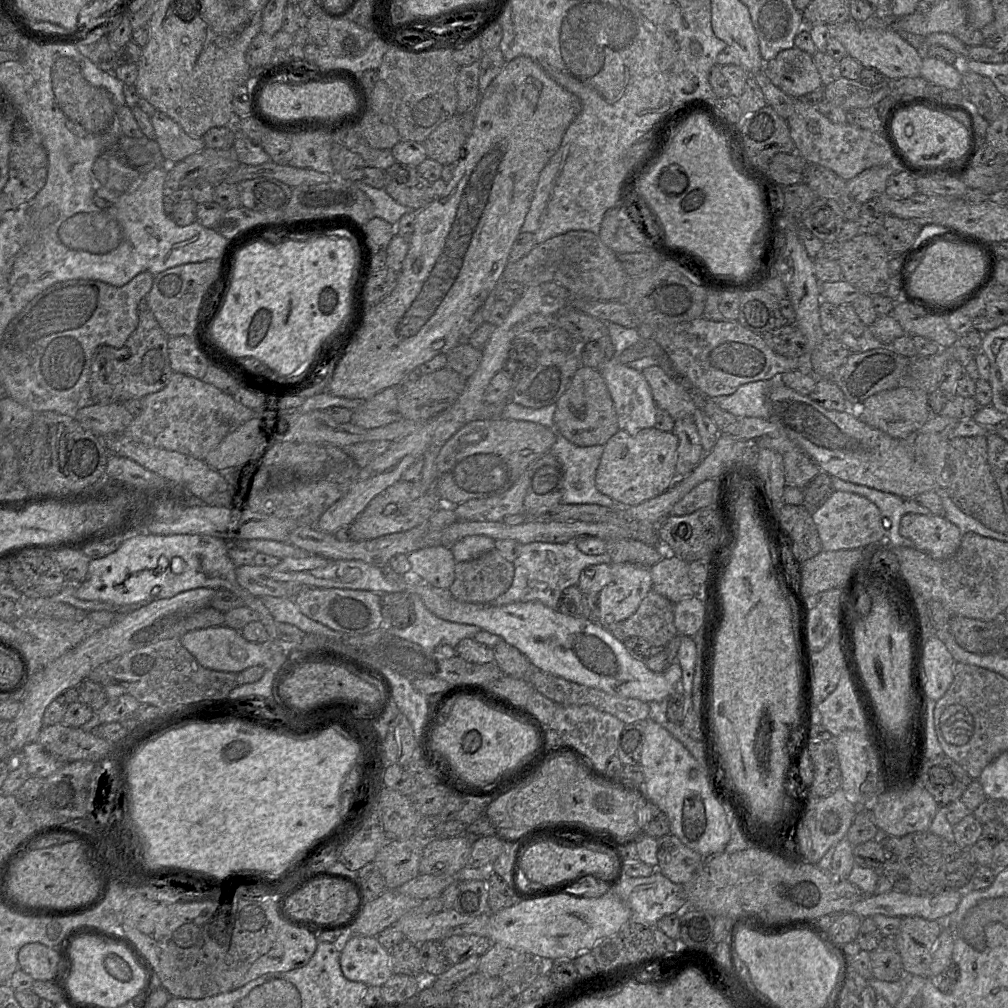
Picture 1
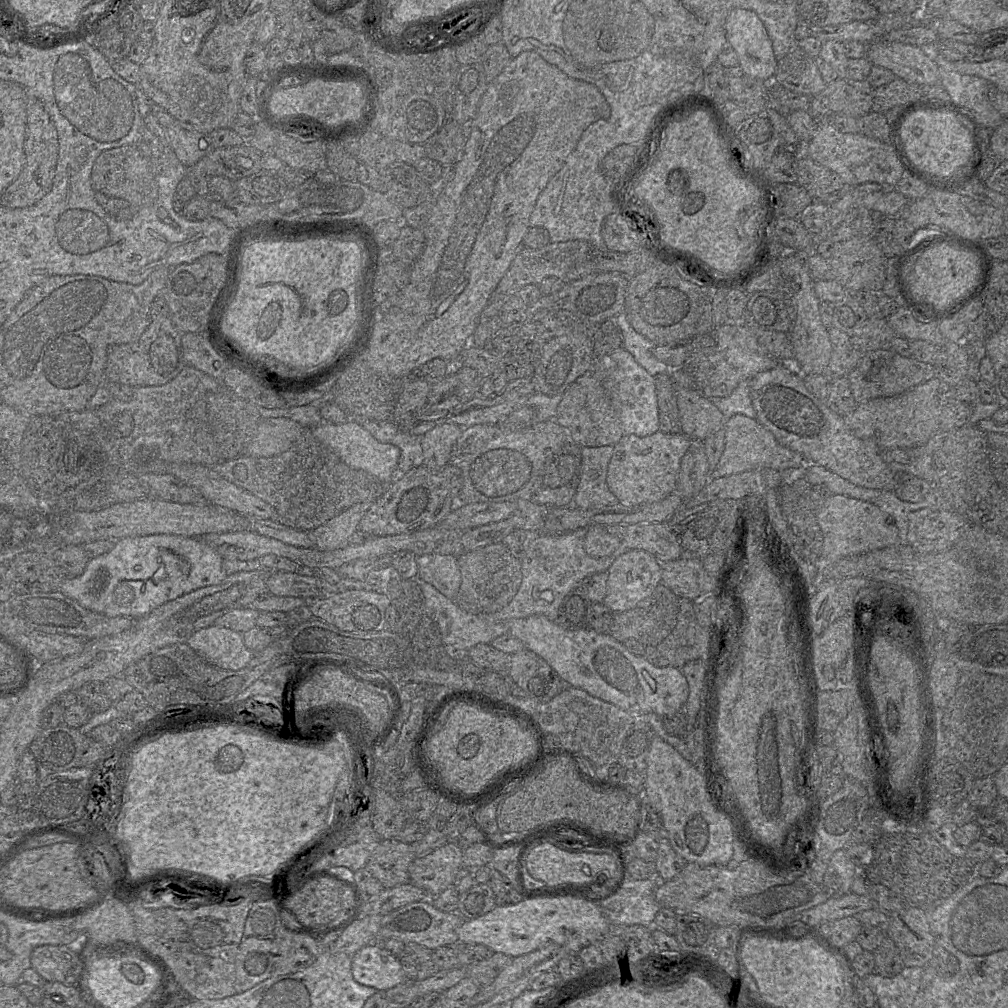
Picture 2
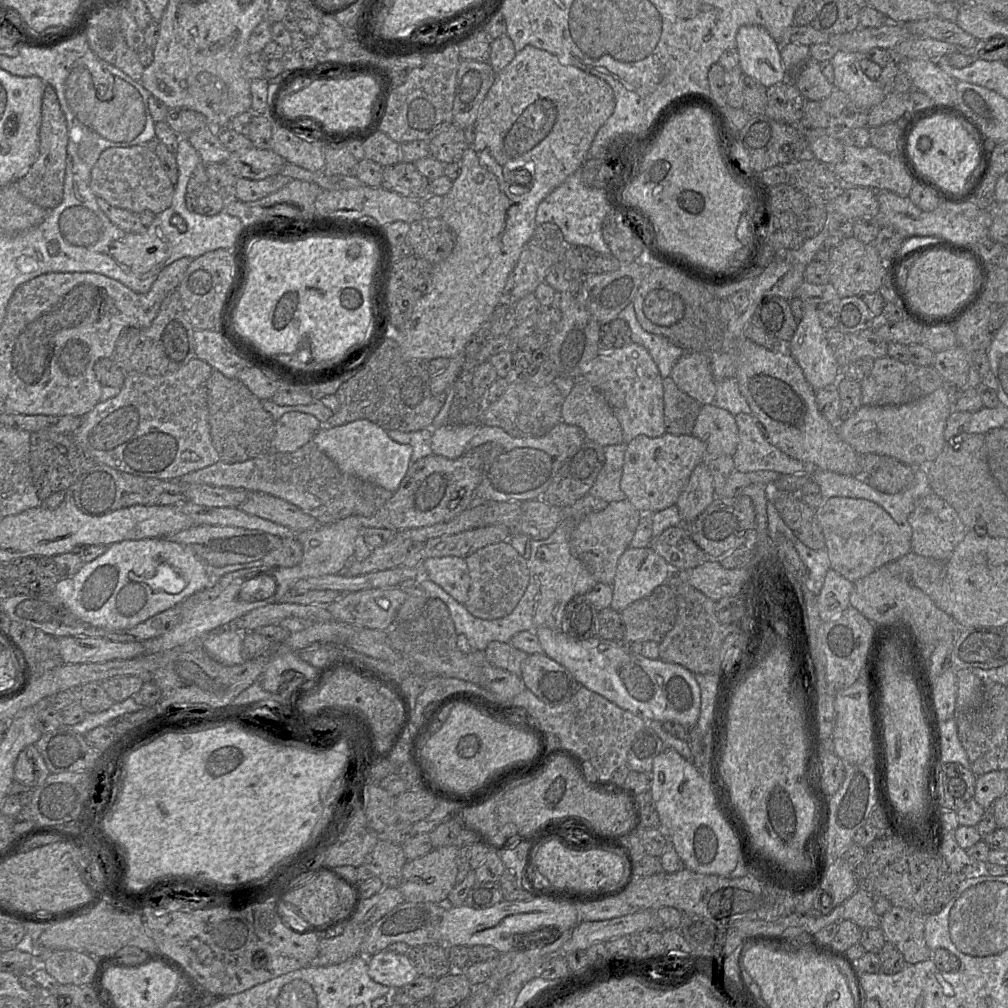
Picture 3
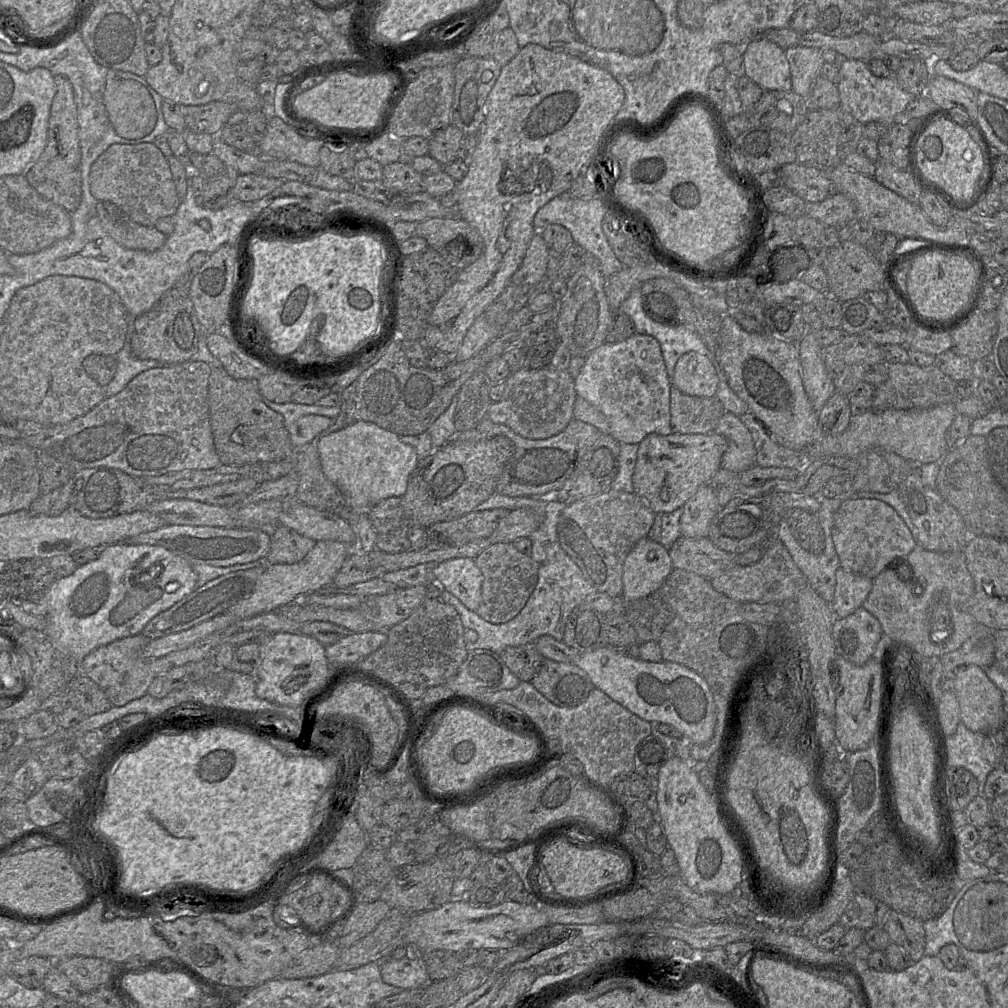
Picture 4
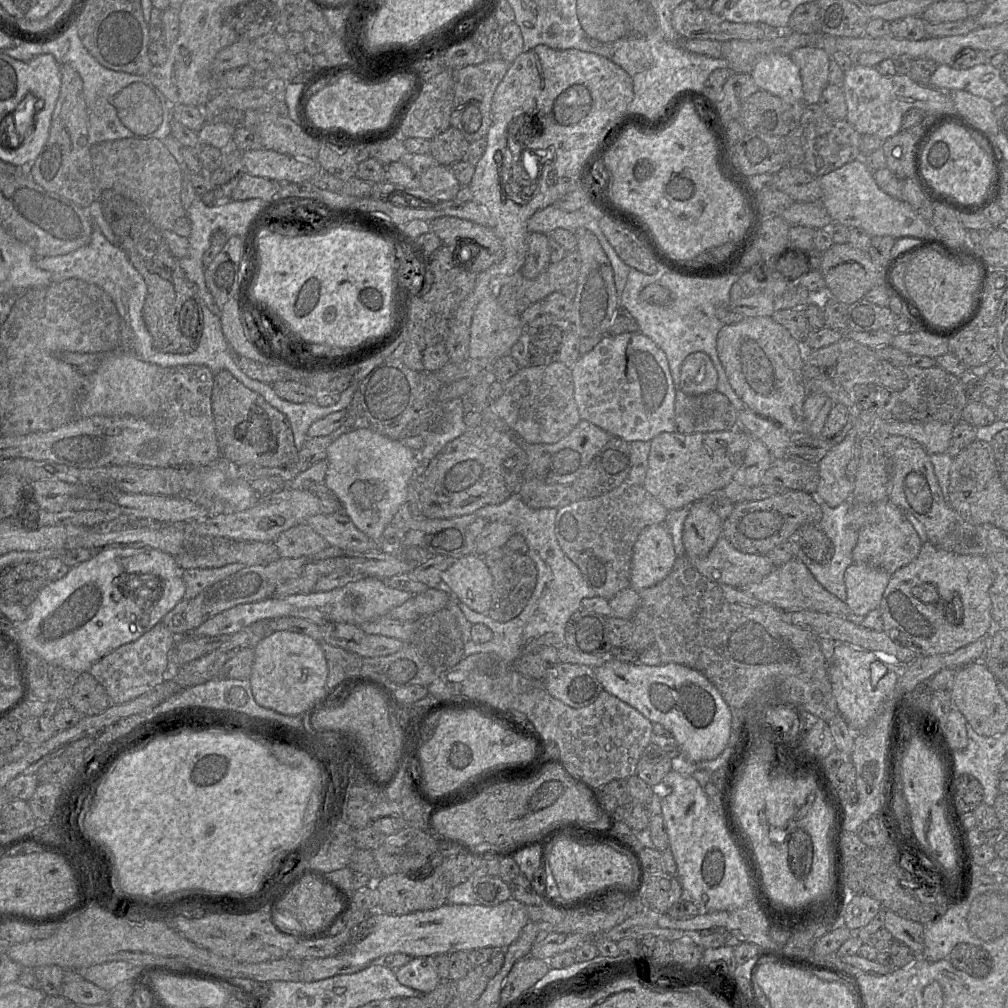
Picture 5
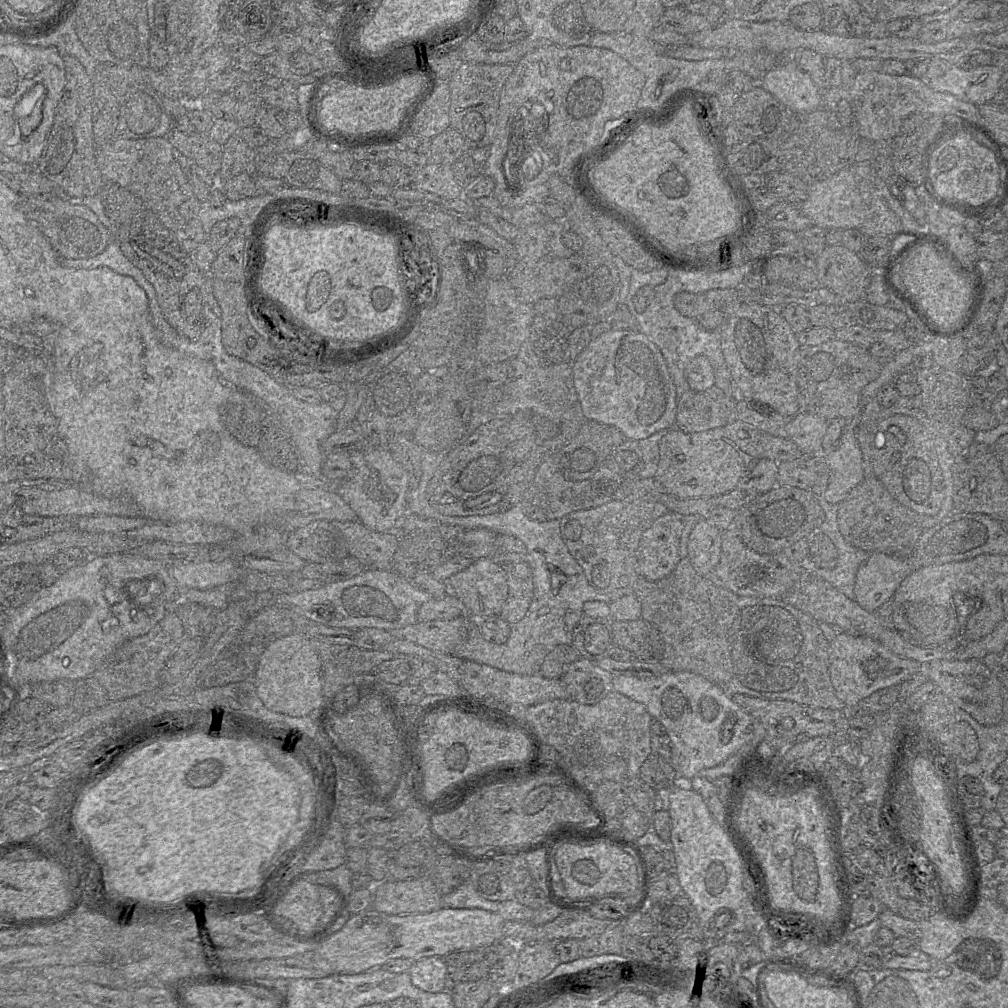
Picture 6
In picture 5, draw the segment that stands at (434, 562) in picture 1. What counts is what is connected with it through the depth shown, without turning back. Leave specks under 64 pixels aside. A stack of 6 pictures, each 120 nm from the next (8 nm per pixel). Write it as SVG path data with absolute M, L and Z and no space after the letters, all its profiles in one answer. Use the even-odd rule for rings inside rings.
M468 554L457 559L441 573L439 589L446 589L451 596L478 613L487 613L493 595L493 577L482 556Z

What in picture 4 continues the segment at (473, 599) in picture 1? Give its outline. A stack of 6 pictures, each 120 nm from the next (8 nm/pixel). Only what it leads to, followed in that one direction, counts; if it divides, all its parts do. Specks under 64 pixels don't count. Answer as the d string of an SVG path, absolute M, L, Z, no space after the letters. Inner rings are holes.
M493 543L475 558L483 574L482 602L477 614L488 622L500 624L514 618L525 606L538 580L538 563L518 551L512 543Z

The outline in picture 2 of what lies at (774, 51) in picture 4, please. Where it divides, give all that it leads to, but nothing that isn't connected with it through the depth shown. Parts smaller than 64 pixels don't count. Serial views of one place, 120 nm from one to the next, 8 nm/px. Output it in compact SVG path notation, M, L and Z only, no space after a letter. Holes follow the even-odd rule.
M733 9L727 16L725 30L728 46L736 52L738 66L742 69L746 77L759 79L763 82L772 82L778 58L773 52L772 42L767 30L757 14L747 9Z

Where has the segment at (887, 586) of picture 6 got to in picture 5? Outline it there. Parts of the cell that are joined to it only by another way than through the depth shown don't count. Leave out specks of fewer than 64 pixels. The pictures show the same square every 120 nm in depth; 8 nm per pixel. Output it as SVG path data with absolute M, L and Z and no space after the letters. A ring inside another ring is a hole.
M852 563L845 571L846 604L850 607L852 618L861 619L869 612L879 607L884 591L888 585L891 574L883 569L865 563Z

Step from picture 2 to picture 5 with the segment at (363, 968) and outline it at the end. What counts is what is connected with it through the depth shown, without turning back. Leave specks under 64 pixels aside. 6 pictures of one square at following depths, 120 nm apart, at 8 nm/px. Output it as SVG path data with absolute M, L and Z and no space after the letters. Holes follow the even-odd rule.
M413 957L410 962L395 970L397 980L418 992L428 993L440 983L433 957Z

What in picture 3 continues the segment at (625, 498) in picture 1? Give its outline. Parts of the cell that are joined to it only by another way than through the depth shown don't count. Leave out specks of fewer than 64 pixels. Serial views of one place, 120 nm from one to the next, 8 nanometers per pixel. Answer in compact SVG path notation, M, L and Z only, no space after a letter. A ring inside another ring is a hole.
M666 432L659 437L638 435L629 443L624 456L623 473L620 488L626 499L642 513L654 513L676 504L677 499L689 480L694 468L707 459L707 448L696 436L677 435Z

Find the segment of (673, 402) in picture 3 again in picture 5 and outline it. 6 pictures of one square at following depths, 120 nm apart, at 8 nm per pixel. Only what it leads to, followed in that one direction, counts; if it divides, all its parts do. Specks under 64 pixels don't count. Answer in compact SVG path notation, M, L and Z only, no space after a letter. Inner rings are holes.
M717 390L699 396L676 391L676 431L681 434L734 430L738 427L738 413Z

